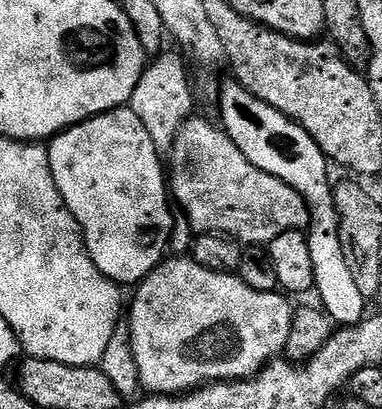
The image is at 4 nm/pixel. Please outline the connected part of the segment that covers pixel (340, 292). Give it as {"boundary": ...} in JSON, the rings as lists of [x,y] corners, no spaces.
{"boundary":[[[235,80],[220,90],[220,118],[222,128],[238,144],[238,148],[254,164],[270,176],[290,184],[308,205],[310,225],[307,227],[310,244],[310,260],[314,263],[315,293],[320,293],[319,305],[340,326],[357,326],[366,317],[366,300],[358,292],[358,283],[346,265],[346,256],[342,256],[342,236],[340,235],[340,217],[336,211],[336,196],[333,183],[328,183],[328,157],[318,148],[298,122],[292,122],[278,108],[268,102],[258,100],[243,84]]]}

